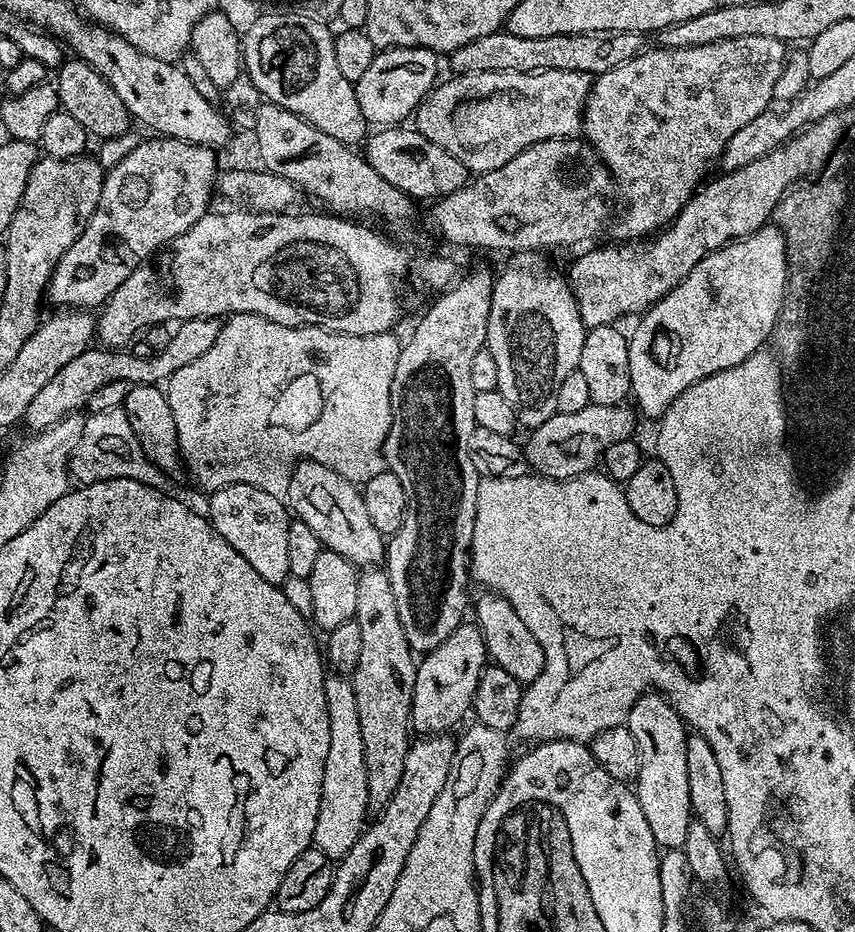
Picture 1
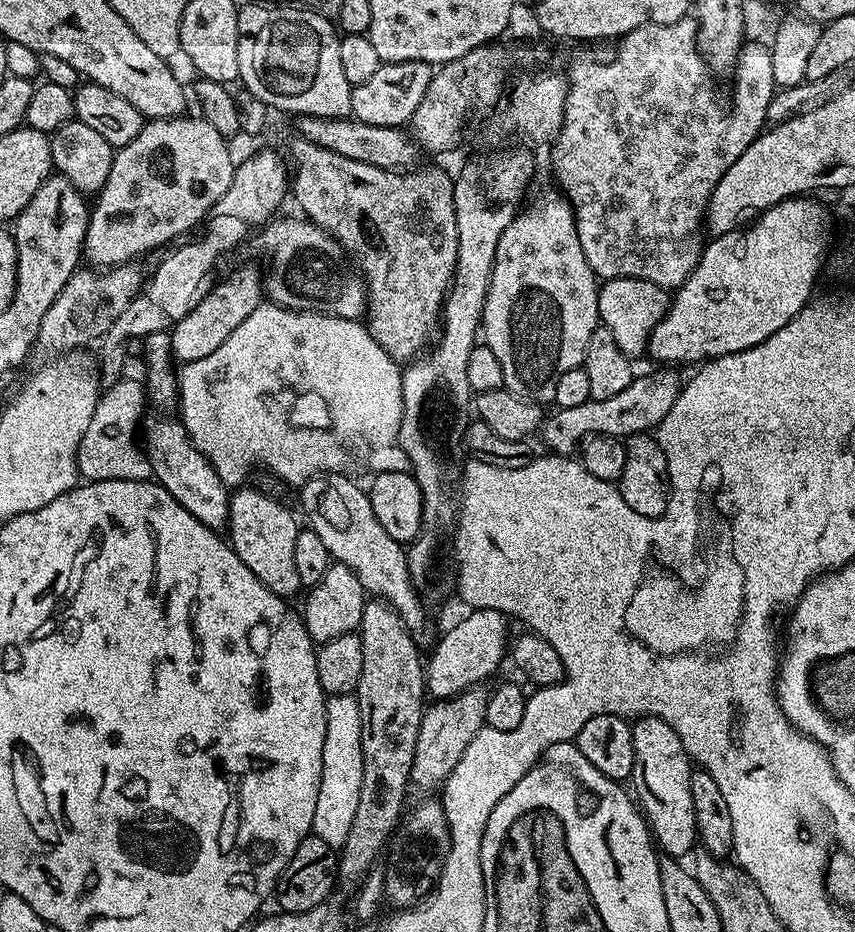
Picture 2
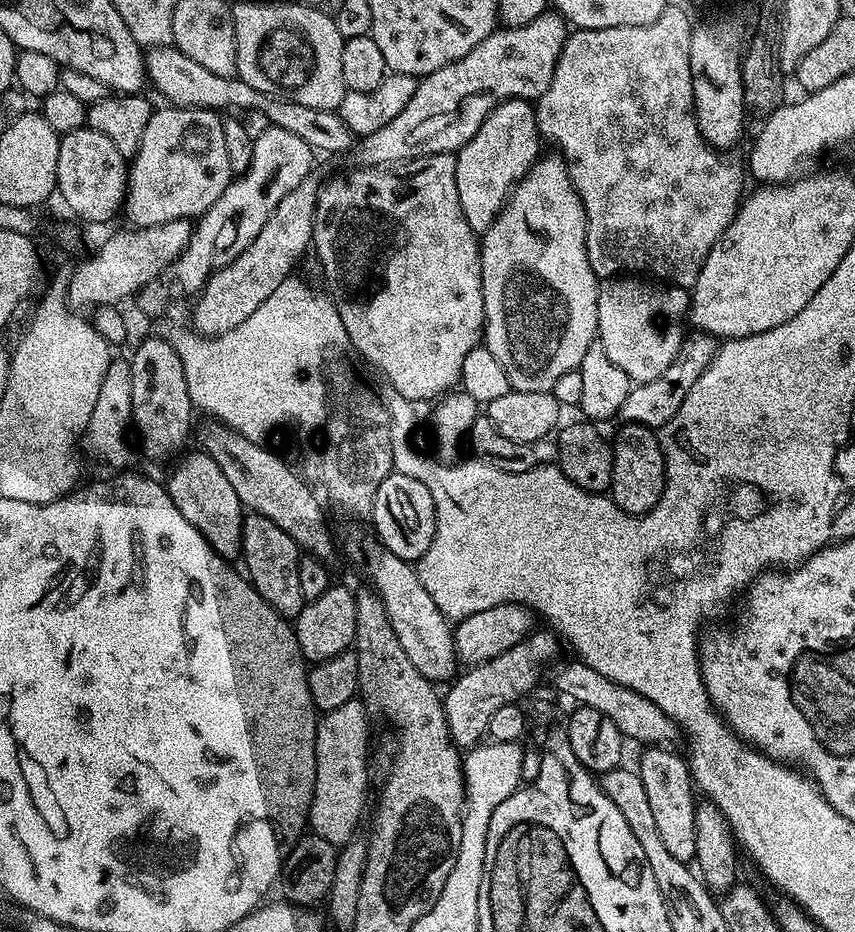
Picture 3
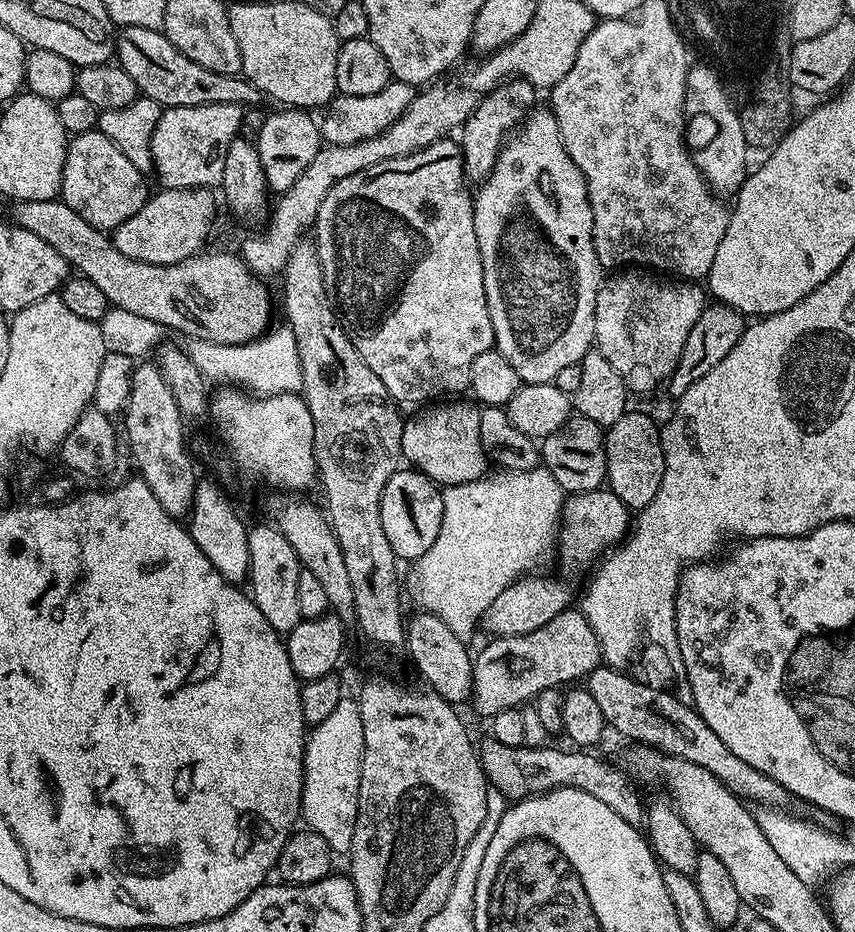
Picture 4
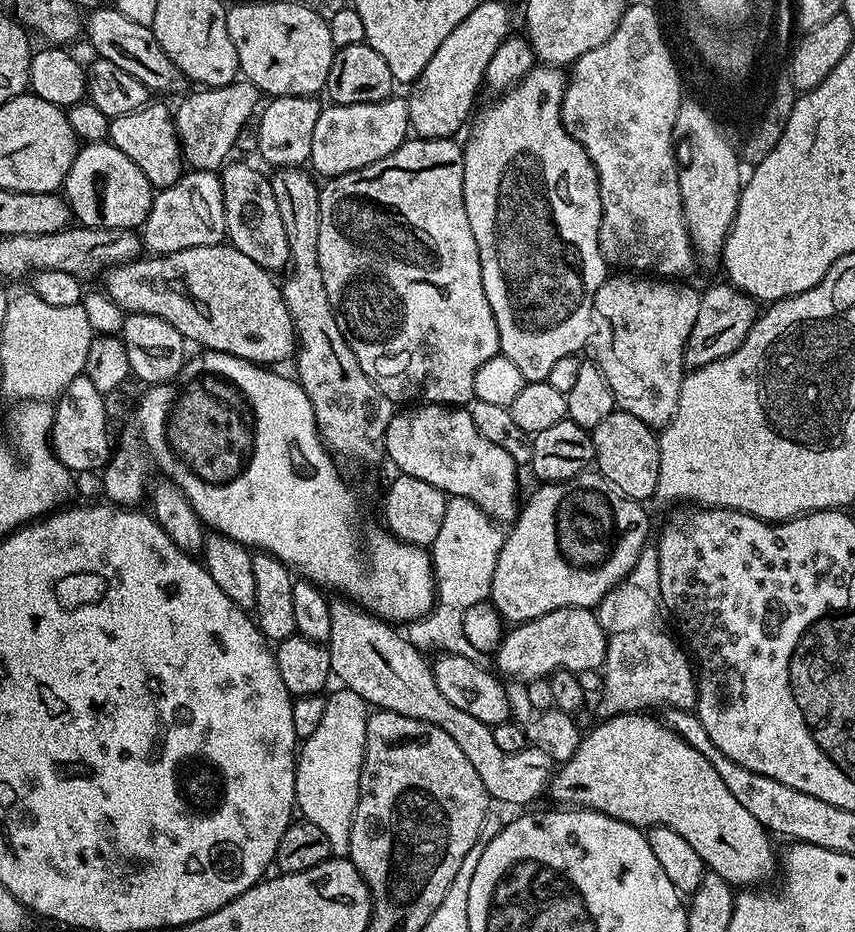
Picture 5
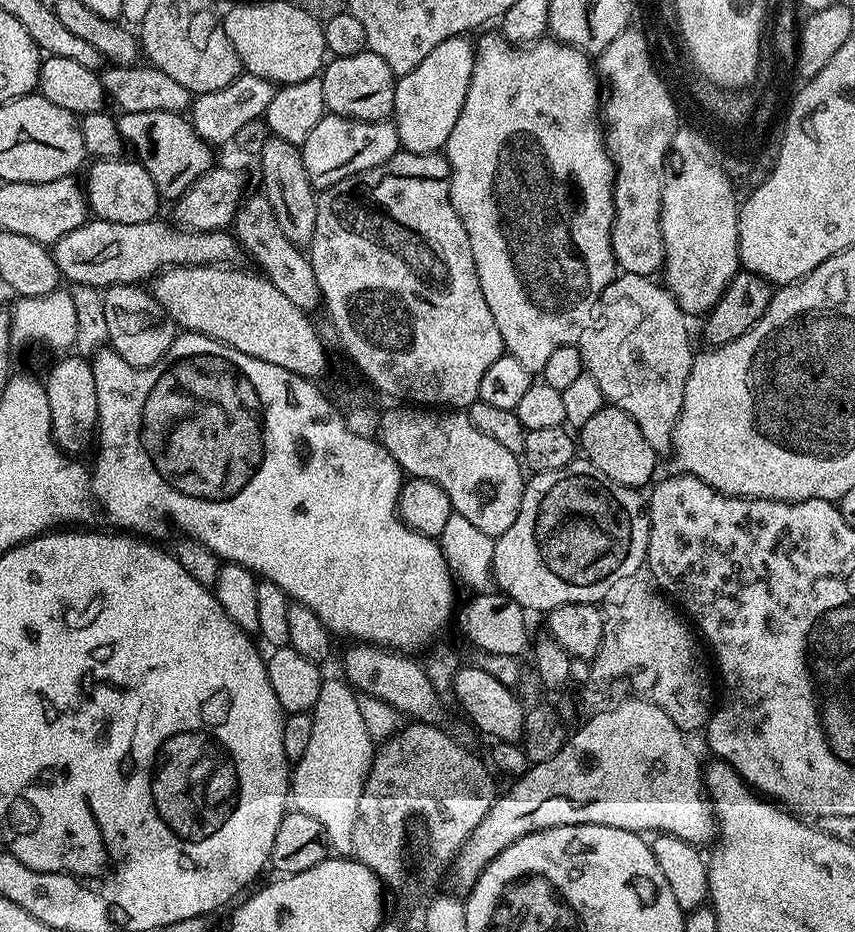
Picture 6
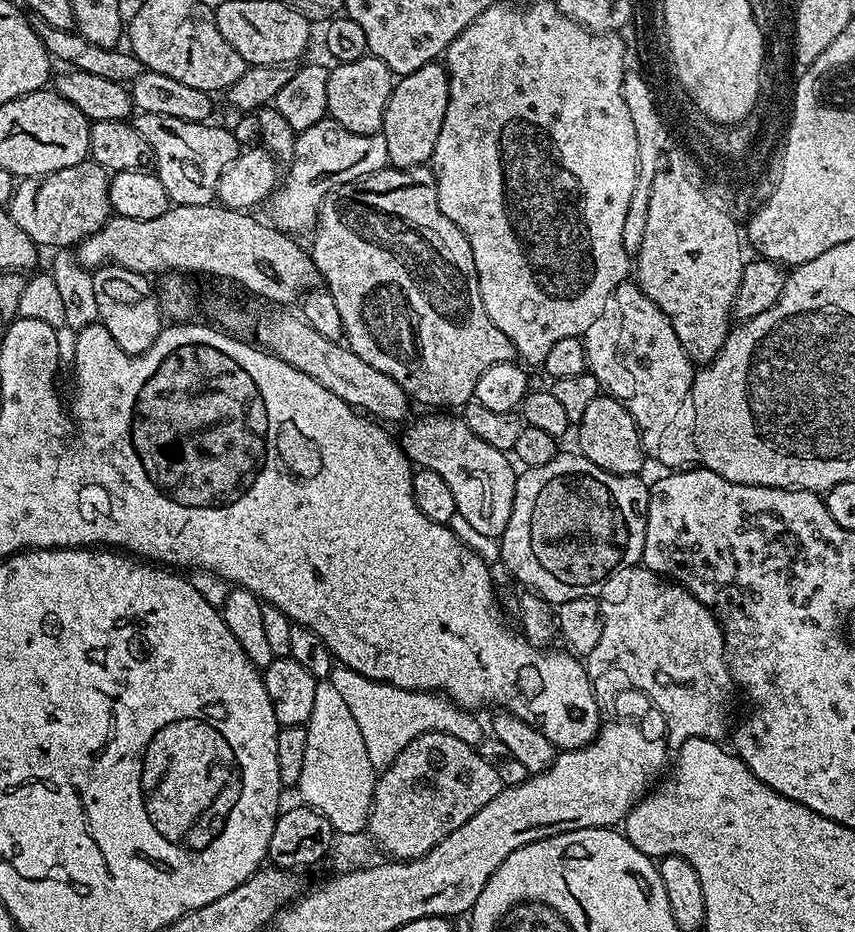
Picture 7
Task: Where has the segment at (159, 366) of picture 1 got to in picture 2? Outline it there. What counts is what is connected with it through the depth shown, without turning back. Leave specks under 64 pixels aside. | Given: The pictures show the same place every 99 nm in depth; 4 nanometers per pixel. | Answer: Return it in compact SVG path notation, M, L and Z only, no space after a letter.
M236 268L228 277L224 284L216 284L211 289L205 291L204 297L186 314L186 318L175 321L170 328L172 338L172 355L181 365L190 362L198 362L198 358L206 358L206 354L211 354L213 350L218 350L250 314L262 302L265 295L262 283L262 272L256 268Z

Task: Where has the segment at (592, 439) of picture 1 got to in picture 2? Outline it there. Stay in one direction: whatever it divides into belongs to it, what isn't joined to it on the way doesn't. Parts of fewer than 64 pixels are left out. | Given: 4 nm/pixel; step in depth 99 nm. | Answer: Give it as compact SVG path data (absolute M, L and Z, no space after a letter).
M660 370L649 376L637 375L614 398L590 399L582 402L582 406L570 406L553 411L553 416L543 421L542 436L549 453L557 456L572 456L589 436L615 436L627 438L651 433L659 429L662 418L670 414L670 406L678 398L682 387L682 376L676 370Z

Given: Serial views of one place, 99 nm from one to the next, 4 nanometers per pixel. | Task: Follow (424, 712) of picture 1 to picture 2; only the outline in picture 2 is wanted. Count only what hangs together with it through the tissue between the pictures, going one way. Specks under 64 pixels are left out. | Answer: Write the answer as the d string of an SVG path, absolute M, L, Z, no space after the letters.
M473 608L467 613L440 641L436 644L436 653L426 660L426 692L429 697L437 701L449 700L460 692L465 692L468 688L474 688L483 685L487 676L492 676L496 672L496 667L503 660L506 660L506 649L510 644L510 635L508 636L508 624L510 620L505 613L489 608Z

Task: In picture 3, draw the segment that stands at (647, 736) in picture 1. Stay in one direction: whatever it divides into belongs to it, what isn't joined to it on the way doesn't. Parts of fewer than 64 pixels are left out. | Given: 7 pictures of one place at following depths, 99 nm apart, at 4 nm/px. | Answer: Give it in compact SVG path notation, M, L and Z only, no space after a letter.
M648 746L643 749L640 756L638 771L642 778L642 786L646 786L646 795L650 798L650 807L658 825L658 835L662 838L662 843L666 850L674 858L685 862L692 862L696 859L696 831L694 830L694 814L698 803L697 797L692 797L694 793L694 781L692 773L688 767L688 761L683 755L679 756L672 748L657 748Z

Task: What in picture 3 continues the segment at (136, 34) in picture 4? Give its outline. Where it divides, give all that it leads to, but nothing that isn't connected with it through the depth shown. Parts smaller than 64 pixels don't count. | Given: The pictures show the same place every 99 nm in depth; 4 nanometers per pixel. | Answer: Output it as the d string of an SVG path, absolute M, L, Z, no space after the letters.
M175 46L147 49L144 52L144 75L147 83L156 87L157 94L165 96L168 99L165 101L177 108L262 110L269 125L290 130L290 134L298 134L302 142L311 146L313 153L344 151L347 153L353 147L354 133L350 130L350 126L346 126L346 122L342 122L339 111L314 110L314 106L302 106L283 95L258 90L237 75L214 74L206 70L206 66L194 62L194 58L186 58L186 54L182 54Z

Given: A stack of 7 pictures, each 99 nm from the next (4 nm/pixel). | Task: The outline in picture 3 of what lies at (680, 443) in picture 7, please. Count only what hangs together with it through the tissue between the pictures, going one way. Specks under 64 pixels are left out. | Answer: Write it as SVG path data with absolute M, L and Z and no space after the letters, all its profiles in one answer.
M620 274L615 278L608 278L599 285L596 301L598 302L598 343L604 347L610 362L626 374L636 384L650 382L650 378L658 378L680 349L680 343L684 341L686 328L680 323L685 323L690 303L689 289L680 288L677 284L657 282L652 278L637 278L632 274Z

